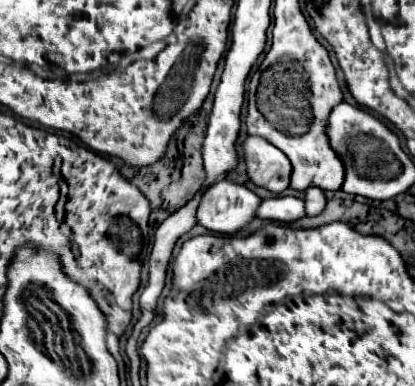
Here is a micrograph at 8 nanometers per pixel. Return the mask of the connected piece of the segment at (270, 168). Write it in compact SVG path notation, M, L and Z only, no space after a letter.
M248 136L242 146L242 158L248 164L248 176L256 186L282 194L290 186L290 160L268 140Z

